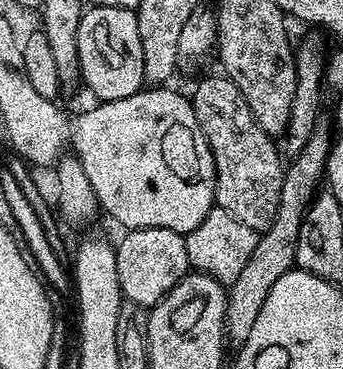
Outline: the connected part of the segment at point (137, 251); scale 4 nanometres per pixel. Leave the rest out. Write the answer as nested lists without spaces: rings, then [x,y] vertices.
[[[135,228],[127,231],[125,235],[114,248],[118,285],[129,303],[149,310],[165,298],[191,271],[186,237],[160,228]]]

